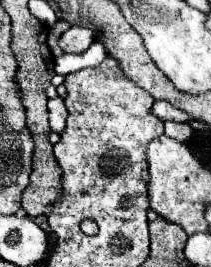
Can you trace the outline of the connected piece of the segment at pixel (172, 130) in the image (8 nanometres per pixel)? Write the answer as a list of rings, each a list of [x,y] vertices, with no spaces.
[[[165,122],[165,134],[177,142],[187,142],[193,136],[193,128],[188,123]]]

